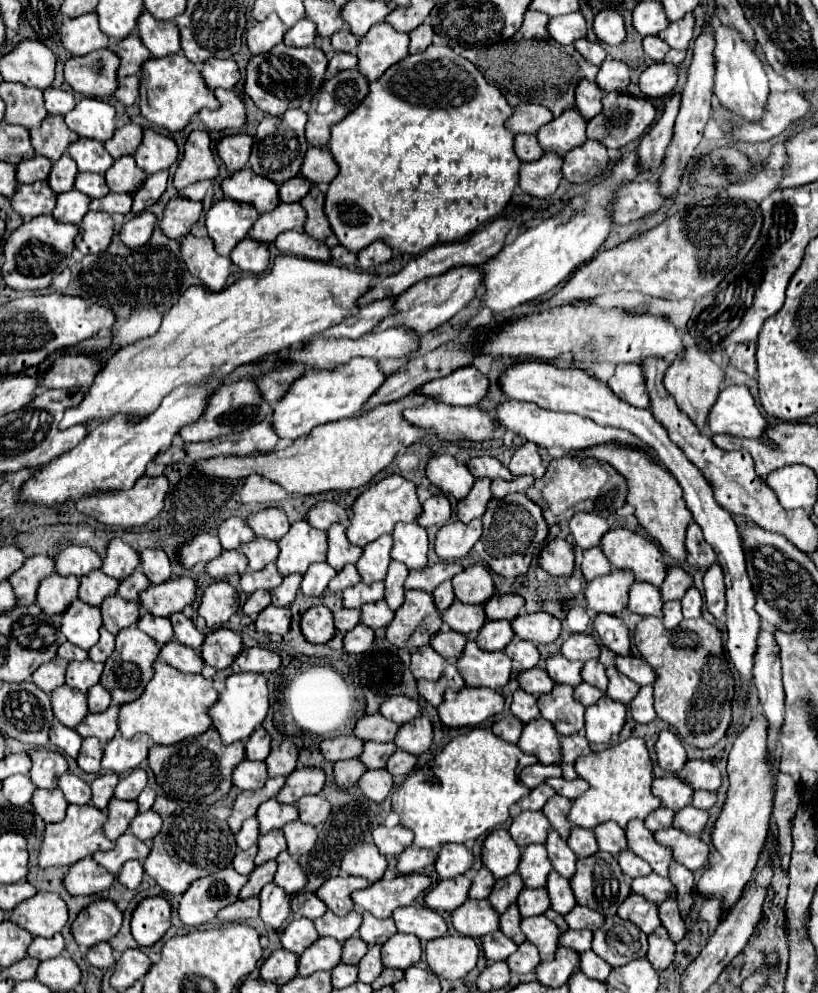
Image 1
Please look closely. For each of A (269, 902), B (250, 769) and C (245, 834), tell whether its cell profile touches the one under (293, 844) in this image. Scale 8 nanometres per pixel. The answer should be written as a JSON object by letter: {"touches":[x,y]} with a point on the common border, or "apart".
{"A":"apart","B":"apart","C":"apart"}

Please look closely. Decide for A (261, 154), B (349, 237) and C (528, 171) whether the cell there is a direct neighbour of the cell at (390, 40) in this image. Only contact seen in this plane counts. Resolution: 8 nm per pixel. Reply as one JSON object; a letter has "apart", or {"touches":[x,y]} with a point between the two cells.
{"A":"apart","B":{"touches":[390,66]},"C":"apart"}

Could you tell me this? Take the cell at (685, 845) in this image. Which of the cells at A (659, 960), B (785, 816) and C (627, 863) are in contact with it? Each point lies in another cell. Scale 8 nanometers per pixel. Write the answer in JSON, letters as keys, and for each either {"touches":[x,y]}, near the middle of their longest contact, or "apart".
{"A":"apart","B":"apart","C":"apart"}

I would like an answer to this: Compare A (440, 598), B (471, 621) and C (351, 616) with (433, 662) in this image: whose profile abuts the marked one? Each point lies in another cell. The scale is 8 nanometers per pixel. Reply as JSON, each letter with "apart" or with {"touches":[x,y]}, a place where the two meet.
{"A":"apart","B":"apart","C":"apart"}

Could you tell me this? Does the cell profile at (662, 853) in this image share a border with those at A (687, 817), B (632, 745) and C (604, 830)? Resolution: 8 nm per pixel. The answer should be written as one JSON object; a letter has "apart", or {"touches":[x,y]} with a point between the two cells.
{"A":"apart","B":{"touches":[631,819]},"C":{"touches":[625,837]}}

